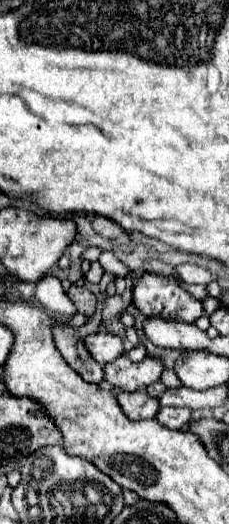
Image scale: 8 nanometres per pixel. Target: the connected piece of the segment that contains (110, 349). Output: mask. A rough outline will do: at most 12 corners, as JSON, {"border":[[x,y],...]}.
{"border":[[98,331],[84,337],[100,365],[124,353],[120,337]]}

